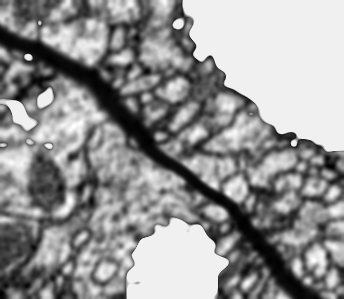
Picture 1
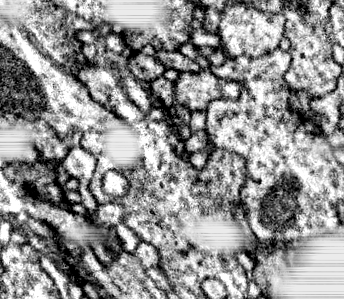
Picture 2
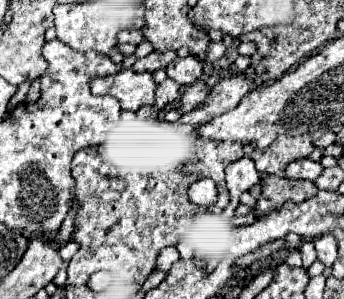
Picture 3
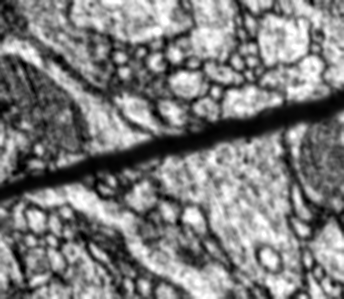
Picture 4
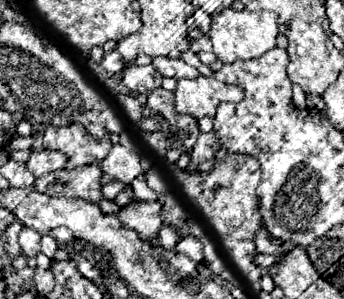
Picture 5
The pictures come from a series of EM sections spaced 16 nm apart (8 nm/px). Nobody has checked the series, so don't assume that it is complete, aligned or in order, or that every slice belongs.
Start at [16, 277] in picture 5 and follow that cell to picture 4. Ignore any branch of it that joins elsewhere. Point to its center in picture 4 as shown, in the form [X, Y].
[37, 261]

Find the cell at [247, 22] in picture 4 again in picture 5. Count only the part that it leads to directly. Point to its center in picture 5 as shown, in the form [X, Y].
[202, 21]

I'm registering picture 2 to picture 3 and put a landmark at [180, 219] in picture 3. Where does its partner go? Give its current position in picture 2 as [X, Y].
[134, 213]

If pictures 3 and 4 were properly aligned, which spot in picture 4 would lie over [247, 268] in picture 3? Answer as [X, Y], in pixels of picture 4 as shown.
[112, 242]

